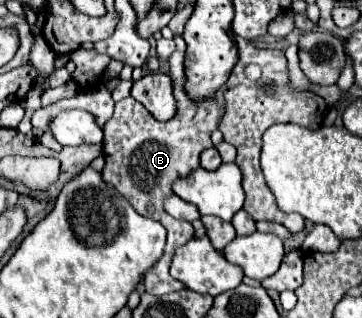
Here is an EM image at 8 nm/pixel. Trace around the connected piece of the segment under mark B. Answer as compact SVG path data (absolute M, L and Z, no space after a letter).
M173 35L173 41L177 47L169 59L169 65L171 65L171 77L173 77L173 95L177 97L177 115L161 123L141 103L133 101L133 97L127 97L115 105L115 113L111 121L105 125L105 139L103 139L103 153L105 153L103 181L113 185L139 215L155 219L167 229L165 251L161 259L157 261L157 265L153 265L153 269L149 269L149 273L145 273L143 277L145 289L151 295L165 295L165 293L185 289L181 281L169 275L169 265L171 265L173 251L185 245L193 237L193 225L187 221L177 221L169 213L165 213L163 199L173 195L171 183L175 179L187 177L199 167L199 155L203 149L213 147L211 133L217 129L219 119L223 115L223 109L217 105L215 99L193 103L187 97L187 93L183 91L183 85L185 85L183 57L185 57L187 45L181 35Z

